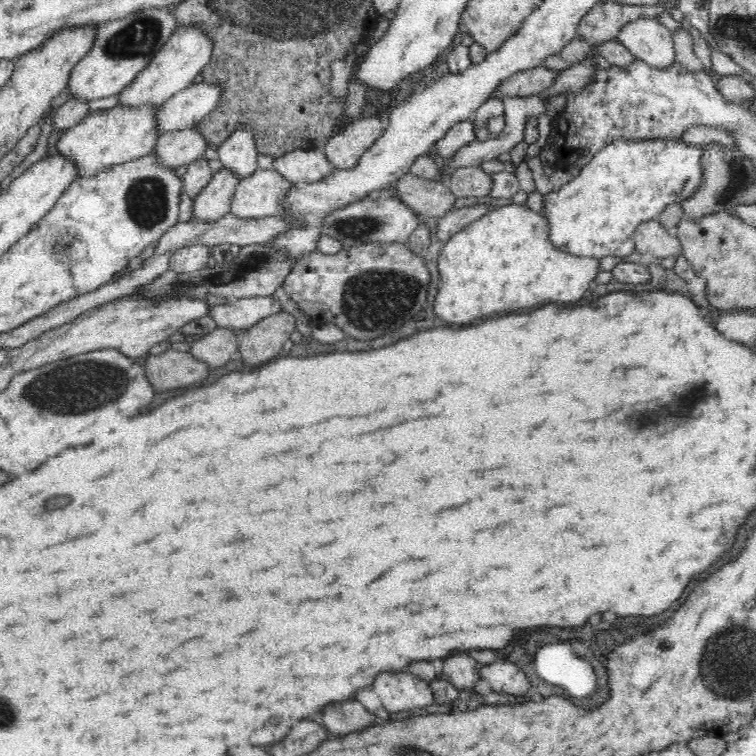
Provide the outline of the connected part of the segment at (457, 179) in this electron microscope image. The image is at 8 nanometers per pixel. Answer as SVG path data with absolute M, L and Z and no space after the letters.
M480 167L456 168L447 179L450 190L460 198L488 196L492 190L492 177Z

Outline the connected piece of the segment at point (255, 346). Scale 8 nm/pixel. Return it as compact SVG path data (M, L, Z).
M280 311L258 320L254 326L244 329L238 338L238 351L243 361L253 367L273 360L296 328L294 316Z

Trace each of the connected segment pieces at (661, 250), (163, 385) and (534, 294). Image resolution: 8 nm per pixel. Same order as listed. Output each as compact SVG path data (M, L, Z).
M657 218L642 222L634 231L633 249L641 254L651 254L657 259L676 257L681 253L679 238Z
M168 349L158 355L145 355L141 360L143 370L146 371L146 380L154 388L154 392L164 392L171 388L199 386L200 382L208 378L213 365L206 364L203 360L198 360L190 353Z
M518 204L503 205L496 210L490 210L460 232L454 233L454 236L448 237L448 244L441 250L442 254L438 258L442 284L434 302L436 316L446 322L468 324L484 316L514 312L526 306L582 300L590 282L599 272L599 260L562 256L562 252L554 252L554 246L547 242L546 237L545 220L531 209Z

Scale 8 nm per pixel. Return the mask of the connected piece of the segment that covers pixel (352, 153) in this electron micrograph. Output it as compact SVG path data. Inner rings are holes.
M376 114L344 126L323 144L323 154L336 169L351 168L379 136L382 136L382 122Z

